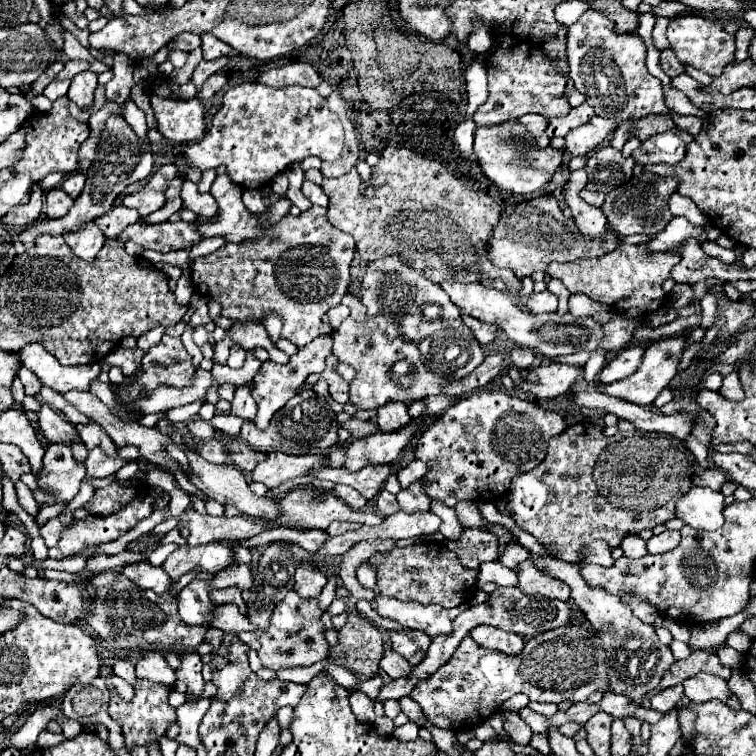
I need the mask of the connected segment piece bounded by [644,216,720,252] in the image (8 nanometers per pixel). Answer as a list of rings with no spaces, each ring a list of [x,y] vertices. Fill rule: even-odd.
[[[676,216],[672,218],[672,222],[658,234],[654,234],[644,246],[652,252],[666,252],[672,250],[674,246],[678,246],[678,242],[684,242],[684,238],[698,238],[702,234],[702,230],[706,232],[708,240],[716,240],[720,236],[720,230],[714,230],[714,226],[694,226],[690,224],[686,218]]]

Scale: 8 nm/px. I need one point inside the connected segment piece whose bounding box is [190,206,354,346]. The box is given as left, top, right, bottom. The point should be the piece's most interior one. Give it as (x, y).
(299, 269)

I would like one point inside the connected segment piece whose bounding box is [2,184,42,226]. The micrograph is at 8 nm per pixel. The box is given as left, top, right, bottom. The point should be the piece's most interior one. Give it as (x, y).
(27, 213)

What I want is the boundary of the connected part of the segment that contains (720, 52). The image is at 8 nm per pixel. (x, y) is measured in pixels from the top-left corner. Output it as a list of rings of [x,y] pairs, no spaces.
[[[682,16],[682,18],[674,18],[668,26],[668,42],[676,54],[676,58],[684,64],[684,66],[694,66],[710,76],[720,76],[722,68],[728,62],[734,62],[734,36],[724,32],[724,28],[720,28],[718,24],[706,20],[704,16]]]

